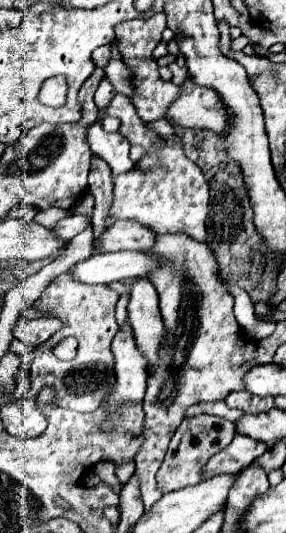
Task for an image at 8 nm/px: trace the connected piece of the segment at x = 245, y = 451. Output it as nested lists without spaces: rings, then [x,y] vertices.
[[[234,436],[234,440],[230,442],[228,448],[224,448],[212,460],[206,462],[206,466],[202,468],[202,480],[208,480],[208,478],[220,476],[220,474],[236,476],[242,468],[246,468],[258,456],[262,456],[262,452],[266,452],[266,448],[268,448],[266,444],[250,440],[248,436]]]

